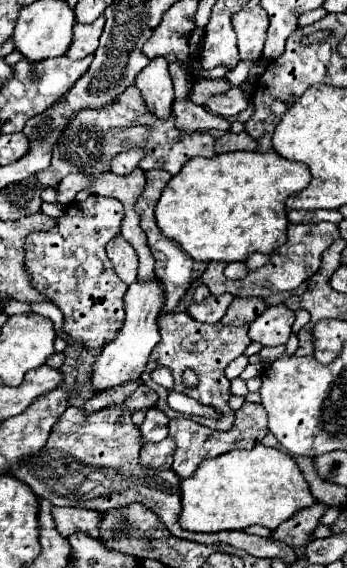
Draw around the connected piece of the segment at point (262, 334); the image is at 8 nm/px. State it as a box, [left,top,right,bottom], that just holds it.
[248,304,294,346]

